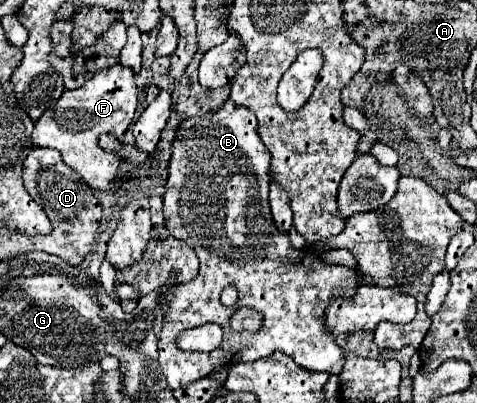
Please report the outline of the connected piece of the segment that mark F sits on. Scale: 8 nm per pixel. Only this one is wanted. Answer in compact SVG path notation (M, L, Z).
M120 63L98 71L78 89L66 89L60 99L46 111L34 125L32 143L36 147L48 147L62 153L66 165L70 165L90 189L108 189L122 163L114 151L102 151L98 145L100 135L114 135L120 139L132 123L138 105L138 87L134 83L134 71Z

